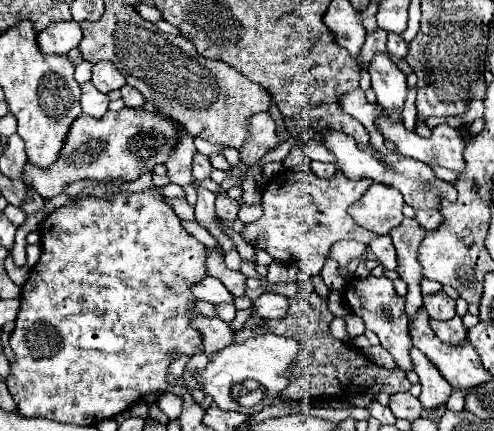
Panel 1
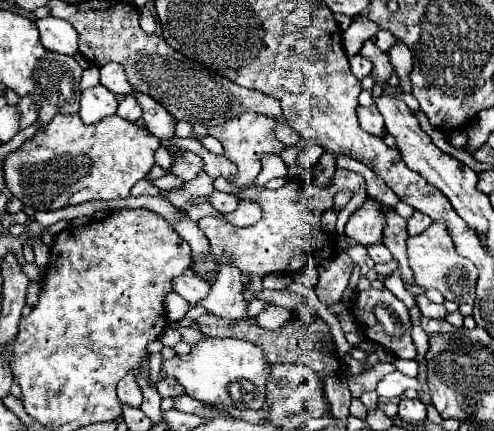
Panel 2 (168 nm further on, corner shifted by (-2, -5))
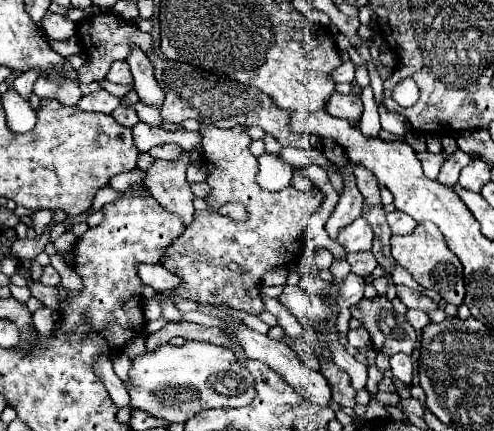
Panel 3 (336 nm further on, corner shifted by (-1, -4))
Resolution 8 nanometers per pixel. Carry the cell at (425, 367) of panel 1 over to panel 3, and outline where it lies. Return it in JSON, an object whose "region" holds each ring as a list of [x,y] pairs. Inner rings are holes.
{"region":[[[359,166],[353,168],[353,174],[355,174],[357,188],[359,188],[359,192],[361,192],[363,198],[365,198],[363,208],[371,208],[371,206],[381,204],[379,182],[375,180],[375,176],[371,176],[371,172],[365,172],[365,168],[359,168]]]}

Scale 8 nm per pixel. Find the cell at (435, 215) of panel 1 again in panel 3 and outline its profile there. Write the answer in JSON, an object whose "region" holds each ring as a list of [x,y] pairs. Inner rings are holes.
{"region":[[[399,210],[387,214],[387,222],[389,222],[393,234],[409,234],[409,232],[413,232],[415,226],[417,226],[417,222],[415,222],[409,214],[399,212]]]}

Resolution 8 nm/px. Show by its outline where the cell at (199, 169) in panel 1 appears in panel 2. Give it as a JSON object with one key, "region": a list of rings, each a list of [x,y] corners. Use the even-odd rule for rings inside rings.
{"region":[[[180,151],[174,157],[174,163],[170,167],[170,173],[180,177],[182,181],[194,179],[202,171],[202,159],[192,151]]]}

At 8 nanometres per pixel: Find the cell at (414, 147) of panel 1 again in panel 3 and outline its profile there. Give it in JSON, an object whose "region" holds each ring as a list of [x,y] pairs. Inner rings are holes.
{"region":[[[335,92],[335,96],[331,96],[331,100],[327,102],[327,112],[331,112],[331,116],[345,118],[345,120],[361,120],[363,104],[359,96],[353,96],[353,94],[343,96]]]}

